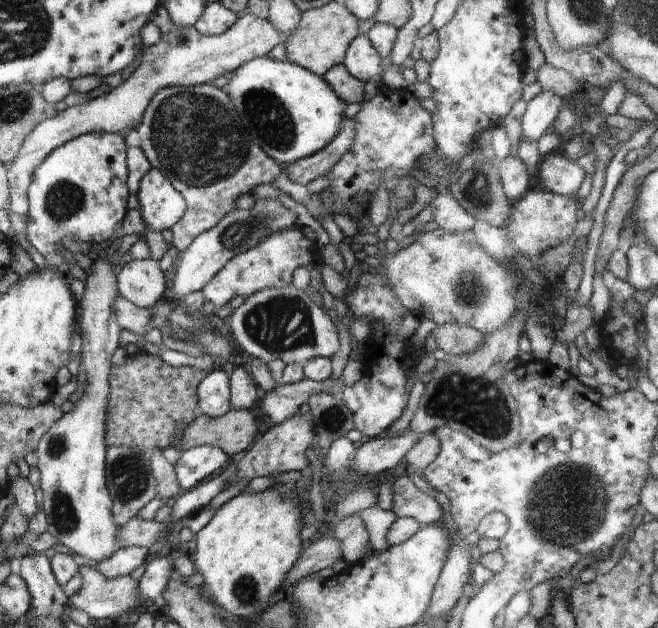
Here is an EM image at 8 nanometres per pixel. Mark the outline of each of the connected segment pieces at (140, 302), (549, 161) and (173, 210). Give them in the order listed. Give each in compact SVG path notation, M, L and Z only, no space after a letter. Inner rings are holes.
M125 259L118 268L119 296L142 308L150 308L164 296L166 278L154 259Z
M556 151L543 157L536 175L542 188L555 195L576 197L586 172L578 163L566 158L561 151Z
M154 167L141 178L137 192L140 214L150 230L171 230L186 212L184 197Z

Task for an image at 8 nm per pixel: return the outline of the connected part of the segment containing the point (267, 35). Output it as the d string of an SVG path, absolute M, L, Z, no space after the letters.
M160 3L152 13L151 21L160 28L160 41L144 47L142 62L134 73L116 88L109 88L102 97L96 97L86 104L67 107L56 116L43 120L26 137L14 161L7 166L10 187L11 211L27 218L29 213L28 187L37 166L60 145L86 133L116 133L127 136L136 130L141 118L158 89L174 85L197 85L212 83L215 78L229 76L238 67L253 58L266 57L277 44L283 42L279 30L268 20L258 18L249 12L224 34L201 35L194 27L176 26L167 15L164 4Z

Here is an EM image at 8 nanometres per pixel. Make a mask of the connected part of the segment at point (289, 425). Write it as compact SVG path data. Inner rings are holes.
M297 412L286 422L272 425L266 432L262 433L260 440L252 444L252 448L244 454L244 458L238 461L238 470L235 480L231 484L237 483L242 477L250 480L257 476L270 476L276 472L309 472L310 463L306 457L306 450L314 445L313 420L310 413L302 414Z

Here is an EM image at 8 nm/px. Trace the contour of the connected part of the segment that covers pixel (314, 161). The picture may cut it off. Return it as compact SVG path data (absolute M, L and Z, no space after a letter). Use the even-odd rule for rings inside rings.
M344 118L341 124L338 134L322 150L284 167L290 180L308 184L328 174L336 166L342 155L353 147L357 122L353 118Z

